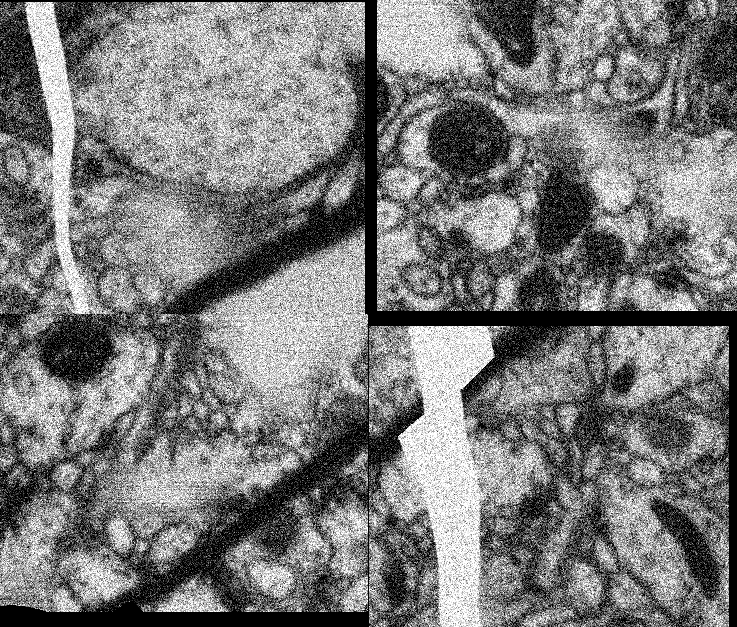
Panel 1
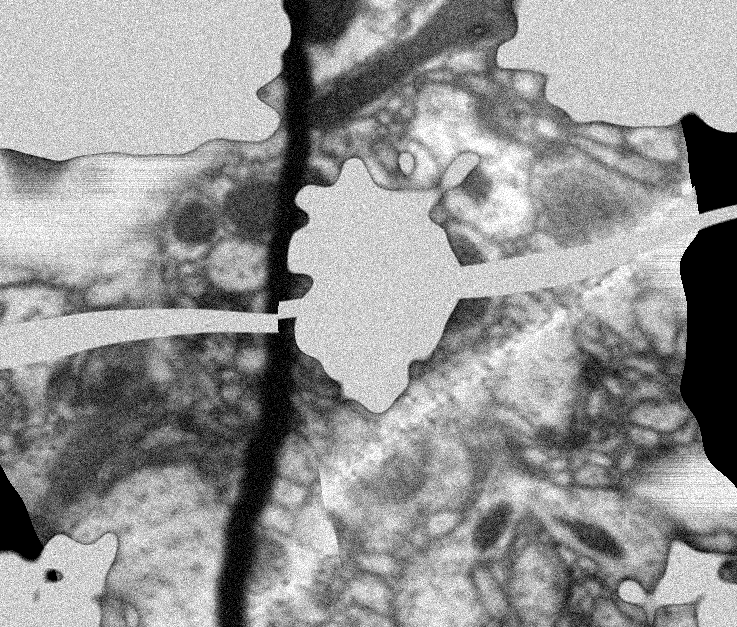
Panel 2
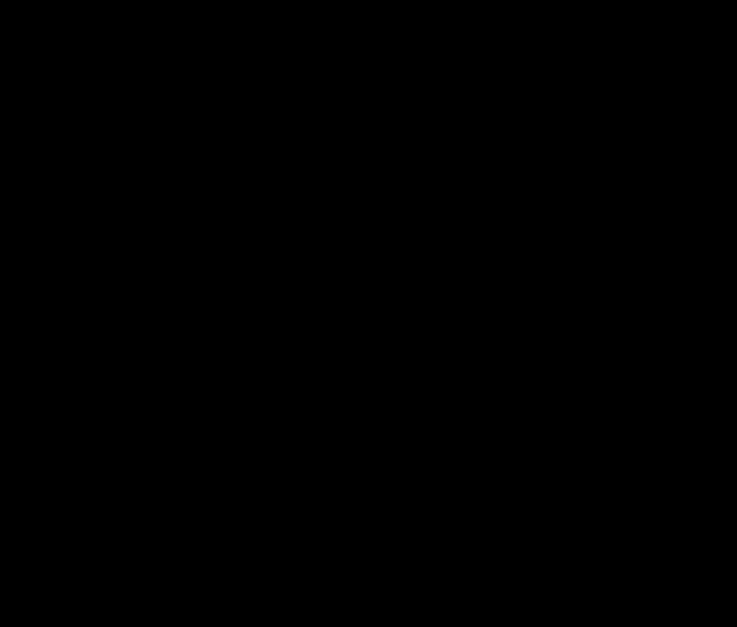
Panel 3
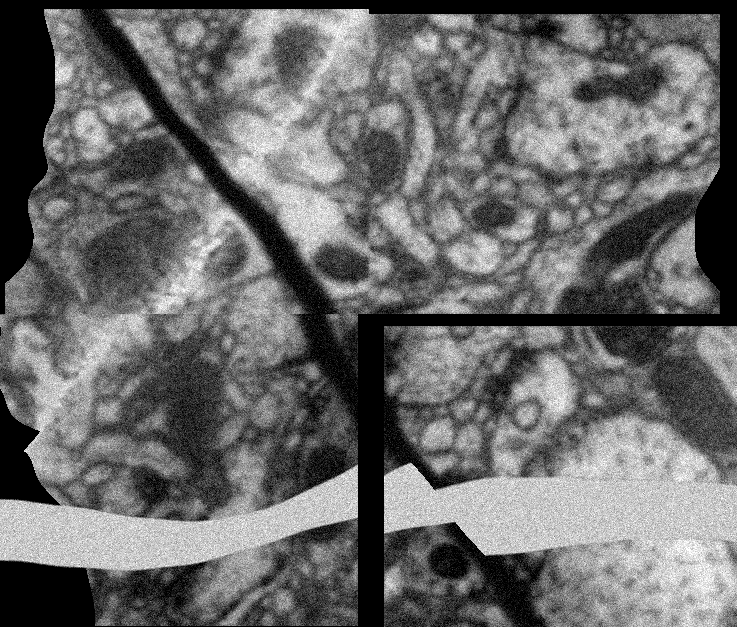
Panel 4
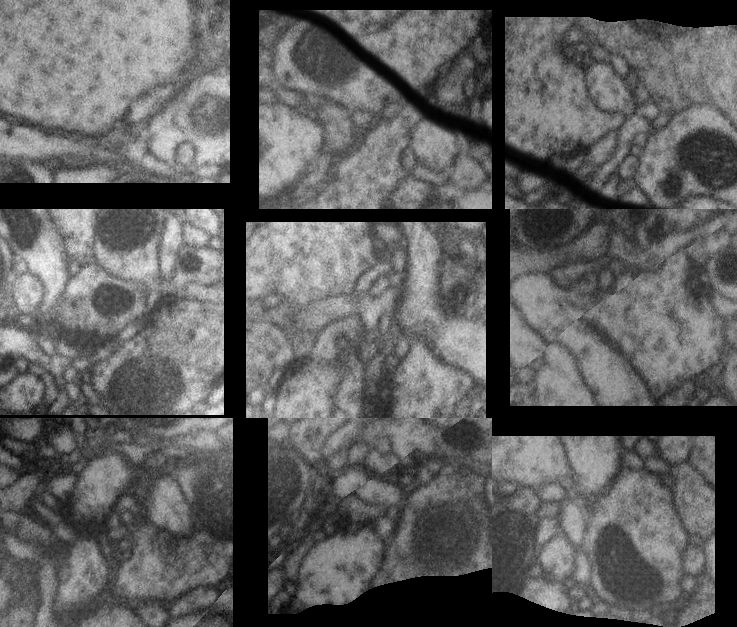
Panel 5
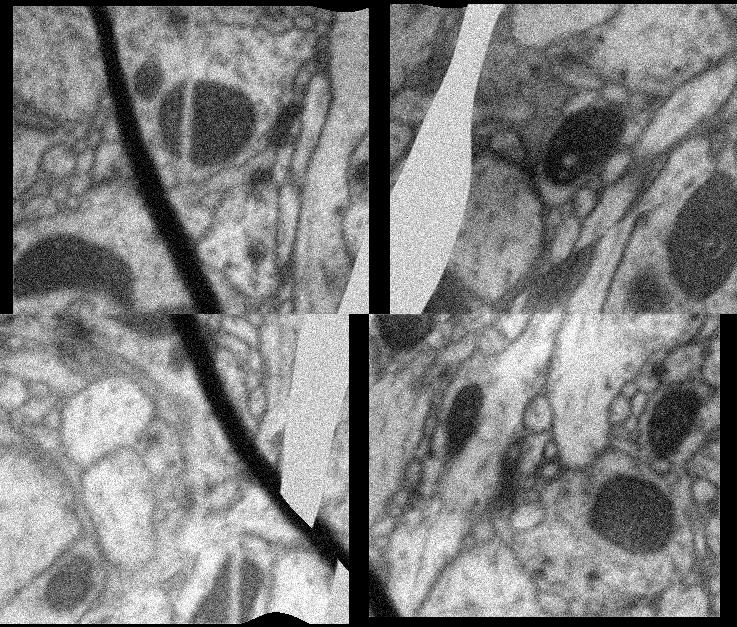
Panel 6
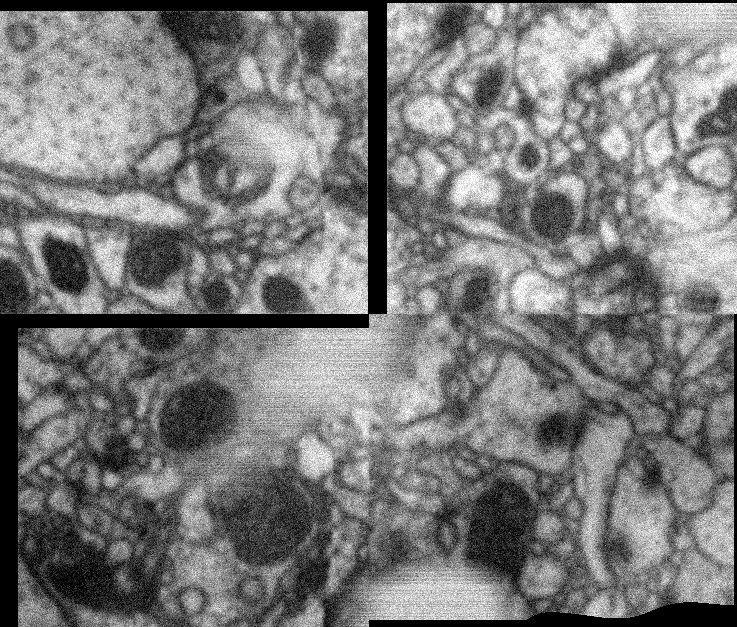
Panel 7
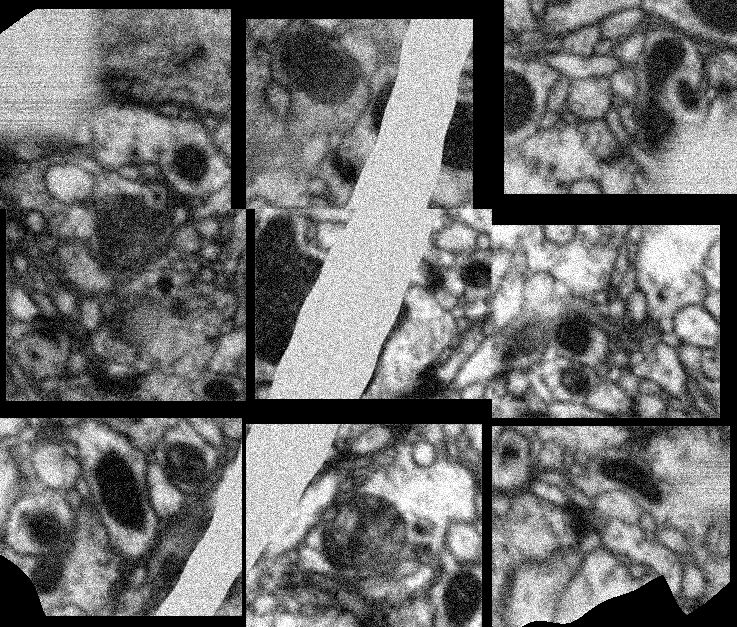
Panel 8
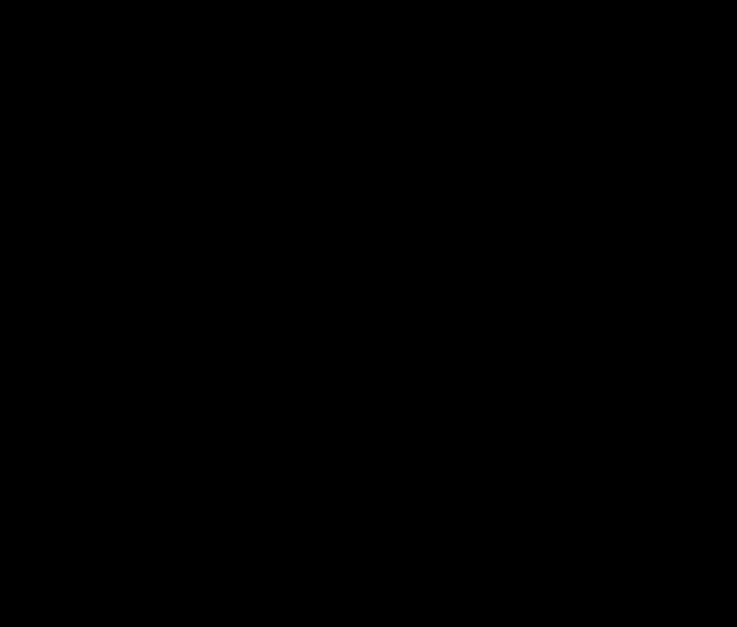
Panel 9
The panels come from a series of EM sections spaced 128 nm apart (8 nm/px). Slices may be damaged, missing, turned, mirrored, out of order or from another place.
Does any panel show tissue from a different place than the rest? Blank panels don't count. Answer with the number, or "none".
6

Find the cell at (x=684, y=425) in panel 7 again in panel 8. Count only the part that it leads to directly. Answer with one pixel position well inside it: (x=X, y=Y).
(x=612, y=27)

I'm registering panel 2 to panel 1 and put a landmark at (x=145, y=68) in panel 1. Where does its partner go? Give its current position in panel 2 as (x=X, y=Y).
(x=136, y=512)

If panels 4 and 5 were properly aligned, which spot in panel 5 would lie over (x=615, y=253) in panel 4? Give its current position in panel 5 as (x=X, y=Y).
(x=397, y=63)

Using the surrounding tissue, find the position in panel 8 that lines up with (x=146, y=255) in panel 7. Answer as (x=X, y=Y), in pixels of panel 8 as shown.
(x=189, y=472)

